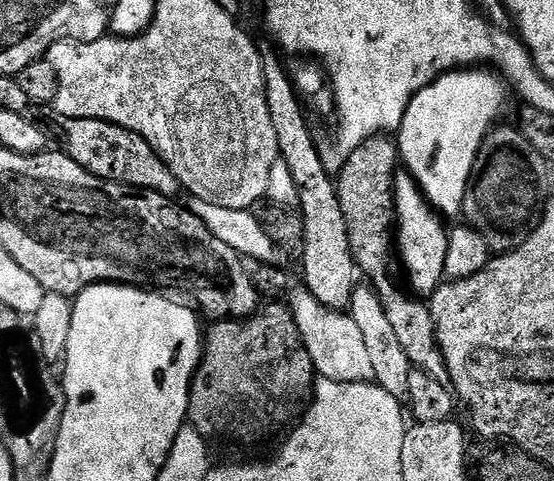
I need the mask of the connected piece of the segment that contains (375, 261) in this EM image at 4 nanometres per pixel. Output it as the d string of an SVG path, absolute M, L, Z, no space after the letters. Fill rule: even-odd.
M389 135L367 139L350 155L336 178L339 207L343 207L343 219L347 219L347 239L358 270L373 280L369 280L371 288L382 301L387 320L391 323L412 368L422 371L431 379L445 383L449 381L449 372L437 342L435 323L428 304L410 295L404 288L401 290L396 279L389 274L393 261L395 265L395 182L398 172L399 154L396 140Z

